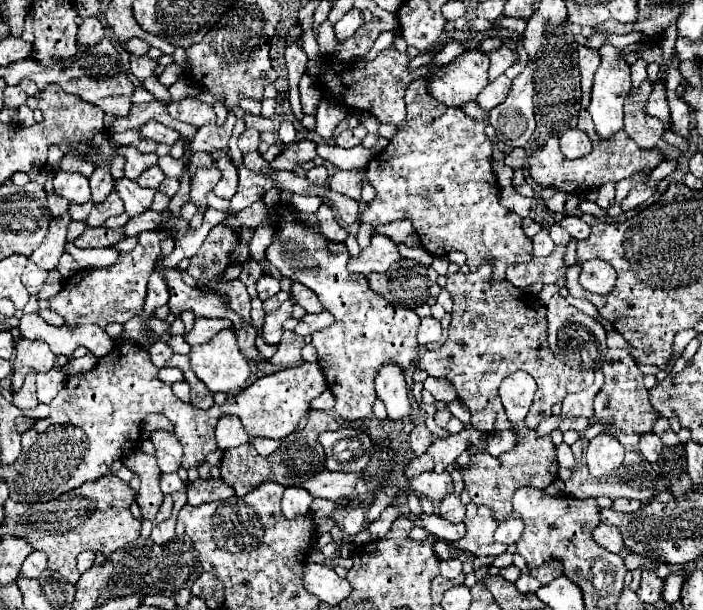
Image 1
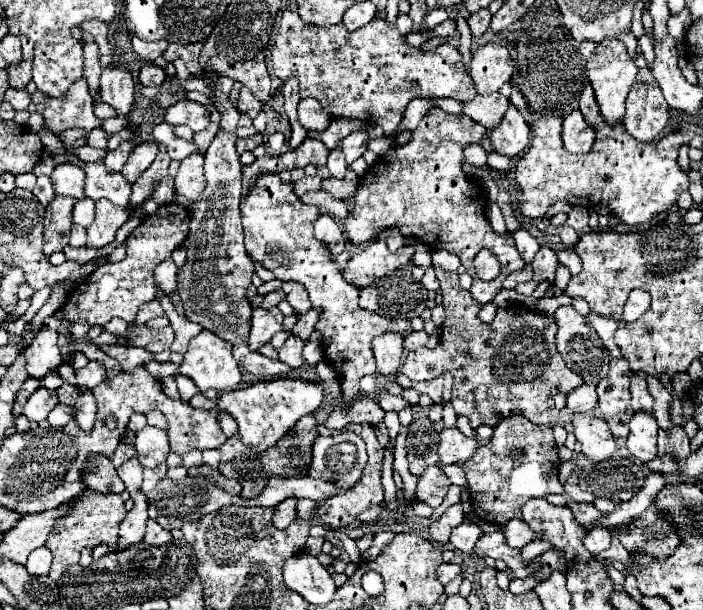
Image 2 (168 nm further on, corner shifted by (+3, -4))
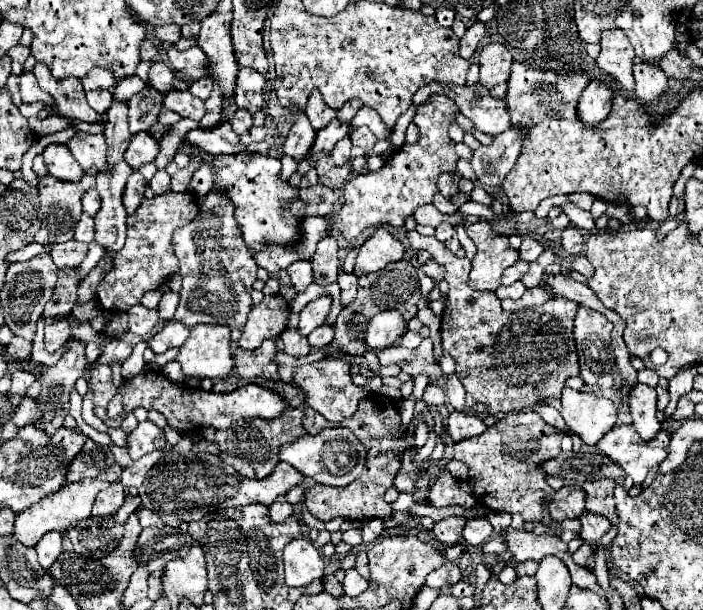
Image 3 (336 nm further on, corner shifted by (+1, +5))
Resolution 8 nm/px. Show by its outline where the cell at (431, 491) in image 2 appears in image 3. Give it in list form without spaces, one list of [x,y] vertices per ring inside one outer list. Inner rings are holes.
[[[443,468],[437,476],[437,482],[429,490],[429,504],[437,506],[437,508],[453,506],[453,504],[471,508],[471,506],[475,506],[475,498],[467,492],[461,492],[459,482],[449,474],[447,468]]]

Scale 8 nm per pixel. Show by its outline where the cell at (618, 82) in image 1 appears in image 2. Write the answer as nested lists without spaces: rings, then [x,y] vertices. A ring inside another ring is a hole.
[[[603,39],[595,53],[589,57],[587,61],[587,71],[589,71],[589,81],[595,89],[595,97],[597,97],[597,103],[599,103],[599,109],[601,109],[601,115],[605,117],[607,123],[617,123],[623,119],[625,115],[625,99],[627,99],[627,93],[635,81],[635,75],[637,75],[637,67],[633,63],[633,59],[629,57],[627,53],[627,47],[619,41],[619,39]]]

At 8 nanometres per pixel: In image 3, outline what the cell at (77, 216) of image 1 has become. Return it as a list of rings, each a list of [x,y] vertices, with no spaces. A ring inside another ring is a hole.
[[[91,188],[87,194],[83,194],[83,212],[85,214],[95,216],[99,206],[101,206],[101,198],[99,198],[99,192],[95,188]]]

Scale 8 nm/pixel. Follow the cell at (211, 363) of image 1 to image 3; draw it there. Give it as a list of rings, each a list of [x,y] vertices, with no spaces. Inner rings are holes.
[[[219,324],[193,326],[189,338],[179,348],[177,362],[187,378],[229,378],[235,370],[231,354],[231,330]]]

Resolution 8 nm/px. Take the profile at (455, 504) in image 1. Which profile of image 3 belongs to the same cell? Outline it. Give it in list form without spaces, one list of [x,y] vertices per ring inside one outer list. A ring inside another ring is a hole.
[[[449,516],[449,518],[445,518],[445,520],[435,524],[433,534],[445,546],[453,546],[463,538],[463,526],[465,526],[463,516]]]

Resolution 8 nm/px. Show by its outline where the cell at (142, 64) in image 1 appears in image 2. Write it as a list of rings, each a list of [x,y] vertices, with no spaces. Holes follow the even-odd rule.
[[[145,63],[141,67],[141,73],[139,73],[139,81],[141,85],[145,87],[155,87],[155,85],[163,85],[165,83],[165,69],[153,65],[153,63]]]

